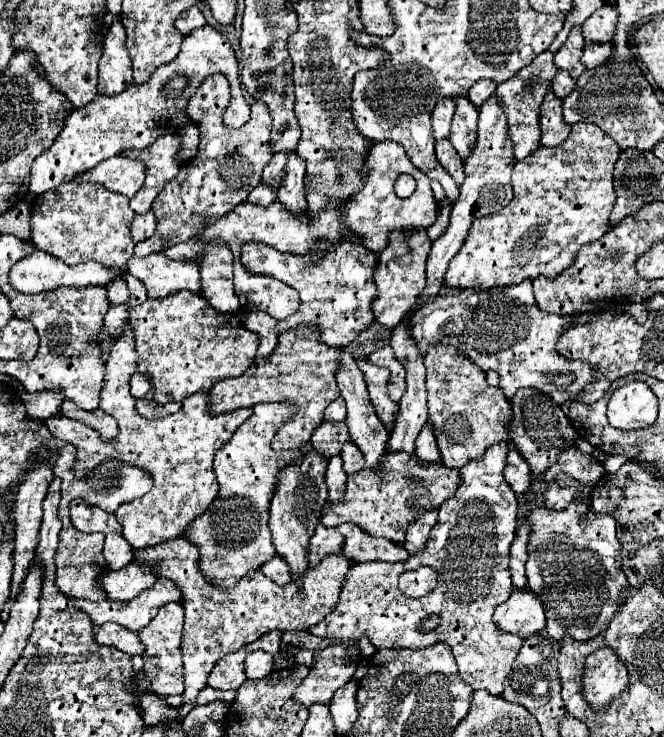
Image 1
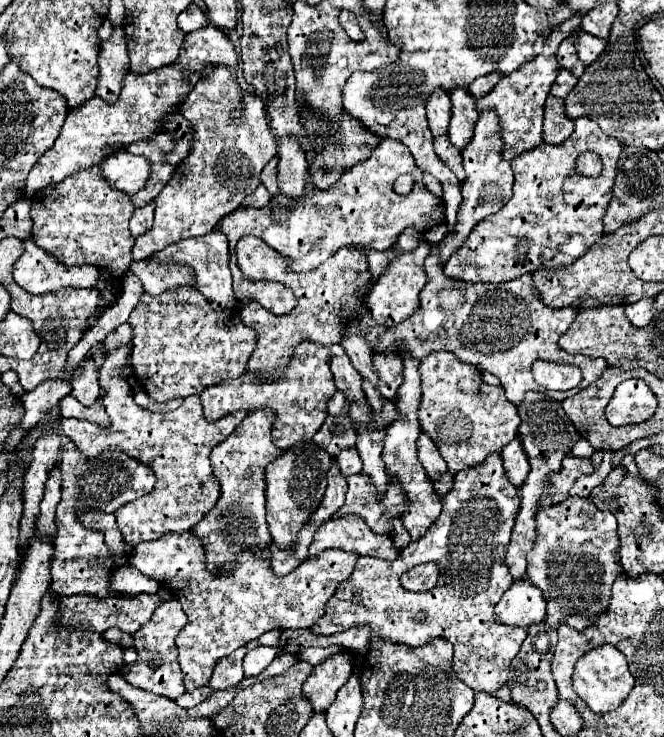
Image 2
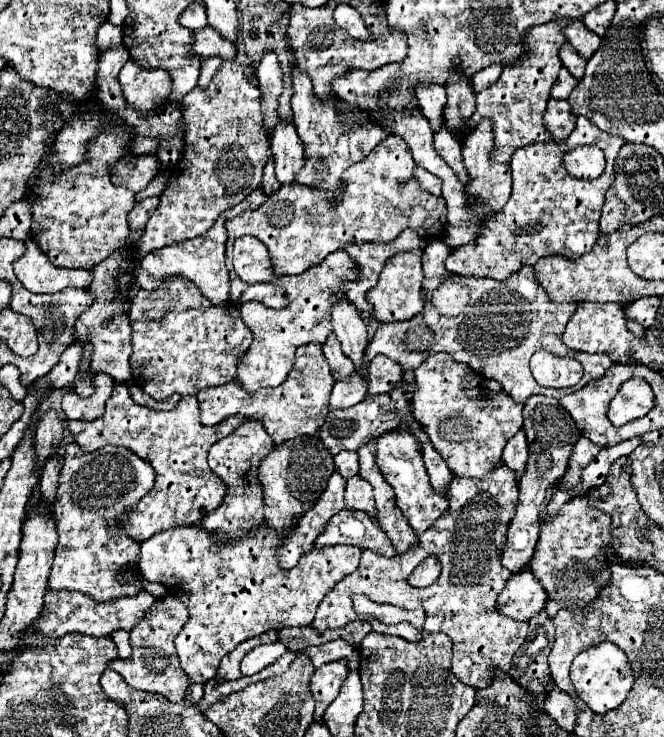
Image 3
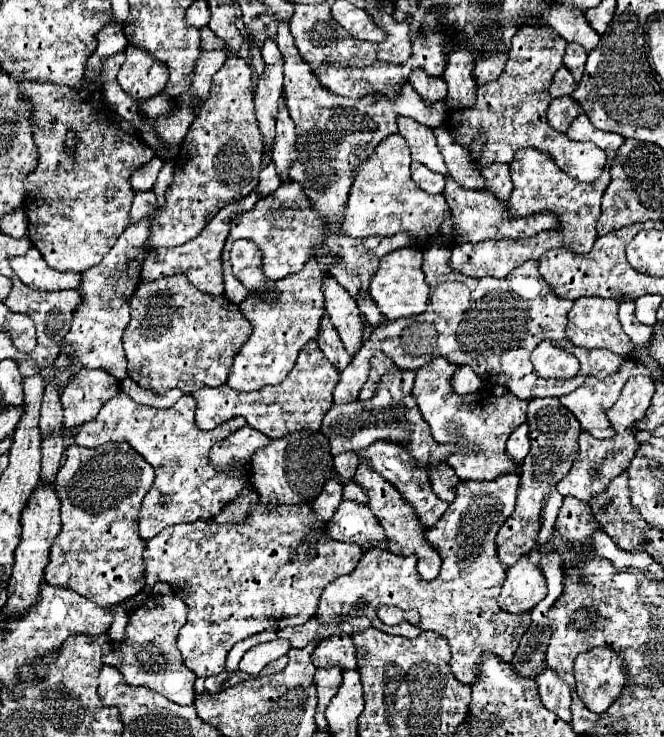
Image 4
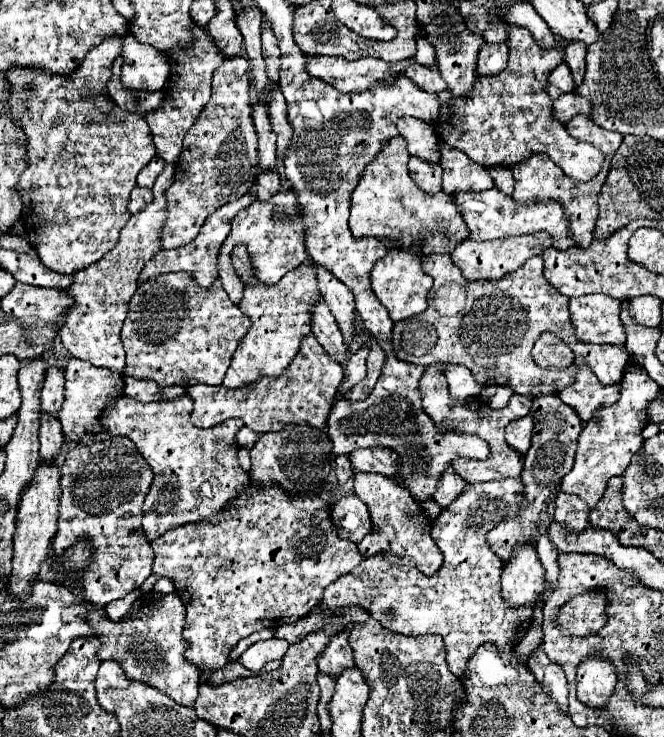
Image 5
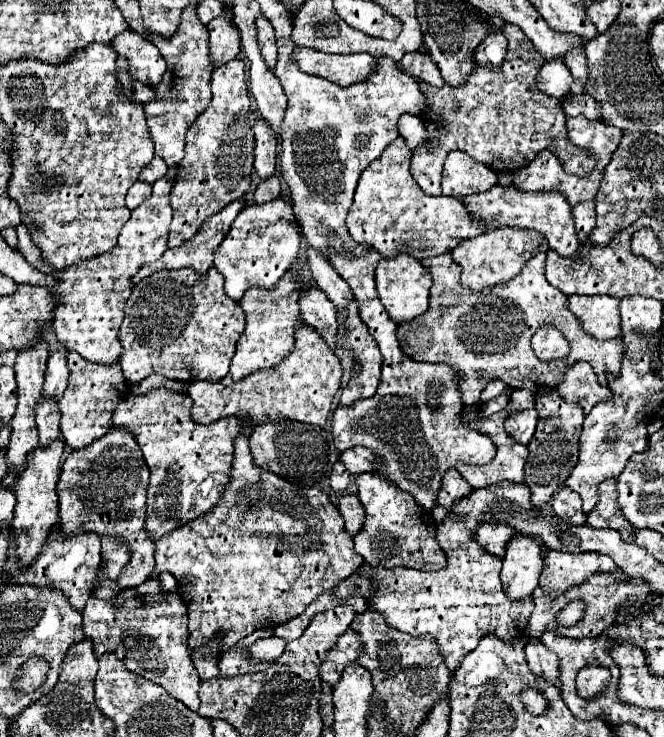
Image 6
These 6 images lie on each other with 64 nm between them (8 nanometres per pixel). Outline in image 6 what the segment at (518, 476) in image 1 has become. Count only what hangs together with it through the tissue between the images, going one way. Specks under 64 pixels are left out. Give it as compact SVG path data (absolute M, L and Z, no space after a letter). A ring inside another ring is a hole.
M528 408L528 410L520 410L520 412L510 412L504 422L504 428L516 440L520 440L522 444L528 444L530 438L534 436L536 424L538 424L538 410Z

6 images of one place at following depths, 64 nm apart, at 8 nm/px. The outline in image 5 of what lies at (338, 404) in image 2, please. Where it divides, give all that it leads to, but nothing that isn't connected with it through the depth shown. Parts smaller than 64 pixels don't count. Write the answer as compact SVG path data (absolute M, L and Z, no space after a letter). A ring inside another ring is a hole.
M450 254L426 256L422 258L422 268L434 278L430 306L420 316L404 320L404 324L394 324L392 342L400 360L422 366L436 362L462 364L472 372L478 384L510 386L516 394L530 398L558 394L560 388L572 382L572 376L580 364L588 364L602 384L616 384L622 378L628 362L626 348L614 344L586 344L576 338L568 312L568 298L560 296L560 292L556 292L556 288L544 280L542 256L530 258L522 268L512 272L512 276L504 276L504 280L470 284L462 278L462 292L460 274L456 264L450 260ZM542 332L554 332L572 348L572 366L558 370L540 368L534 362L530 346ZM360 348L348 362L346 366L346 380L342 382L340 388L352 388L352 384L358 384L366 372L366 354L368 354L368 348Z

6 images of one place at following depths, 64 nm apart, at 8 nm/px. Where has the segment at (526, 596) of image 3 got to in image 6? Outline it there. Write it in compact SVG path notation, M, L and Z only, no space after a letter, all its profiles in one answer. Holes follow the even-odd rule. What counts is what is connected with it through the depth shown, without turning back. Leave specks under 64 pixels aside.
M516 534L508 546L506 554L502 558L502 586L508 598L518 600L524 596L532 596L534 588L538 586L538 578L542 572L542 548L536 538Z

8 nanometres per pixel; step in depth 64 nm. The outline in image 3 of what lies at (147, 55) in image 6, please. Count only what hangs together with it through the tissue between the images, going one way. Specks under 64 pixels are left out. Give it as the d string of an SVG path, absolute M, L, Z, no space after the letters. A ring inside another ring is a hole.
M130 58L120 70L118 78L128 104L132 104L140 112L148 112L164 104L164 100L168 100L170 80L168 72L160 68L146 70L136 60Z

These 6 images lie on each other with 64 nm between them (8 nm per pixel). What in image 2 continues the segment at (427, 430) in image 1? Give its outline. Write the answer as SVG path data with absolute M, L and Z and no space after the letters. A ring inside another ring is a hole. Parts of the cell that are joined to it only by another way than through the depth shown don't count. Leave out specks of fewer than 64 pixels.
M420 434L418 456L420 456L420 462L422 462L428 478L432 482L440 482L440 478L448 472L448 468L444 464L444 458L440 456L436 444L432 444L432 440L428 438L428 434Z

